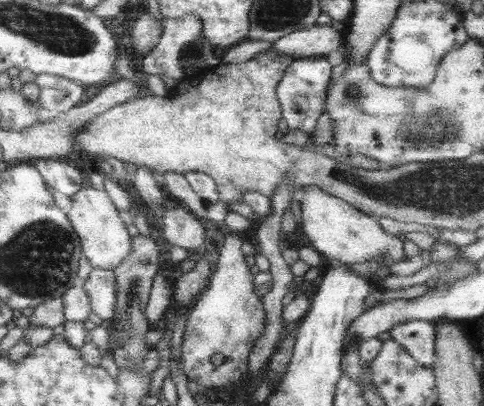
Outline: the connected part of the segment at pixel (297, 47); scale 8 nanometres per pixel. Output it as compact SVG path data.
M337 24L316 25L309 29L294 31L273 42L271 50L287 55L294 55L297 59L313 56L326 56L343 45L341 26Z

